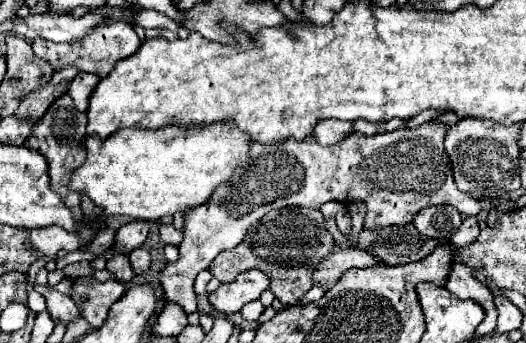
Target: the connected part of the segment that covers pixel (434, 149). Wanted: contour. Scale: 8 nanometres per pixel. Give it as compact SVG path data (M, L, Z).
M432 120L418 128L398 128L388 134L366 136L354 132L338 144L322 146L316 136L306 140L286 140L272 144L252 144L252 160L248 168L240 168L236 178L222 184L208 204L196 212L184 214L184 240L178 246L180 258L162 270L162 288L166 300L178 302L186 314L196 312L194 280L198 272L208 268L222 252L236 248L248 228L256 224L266 212L282 206L312 206L320 208L324 202L364 202L366 230L380 230L388 226L404 226L412 216L426 206L452 204L464 216L482 212L482 202L460 192L452 182L444 138L450 124Z

